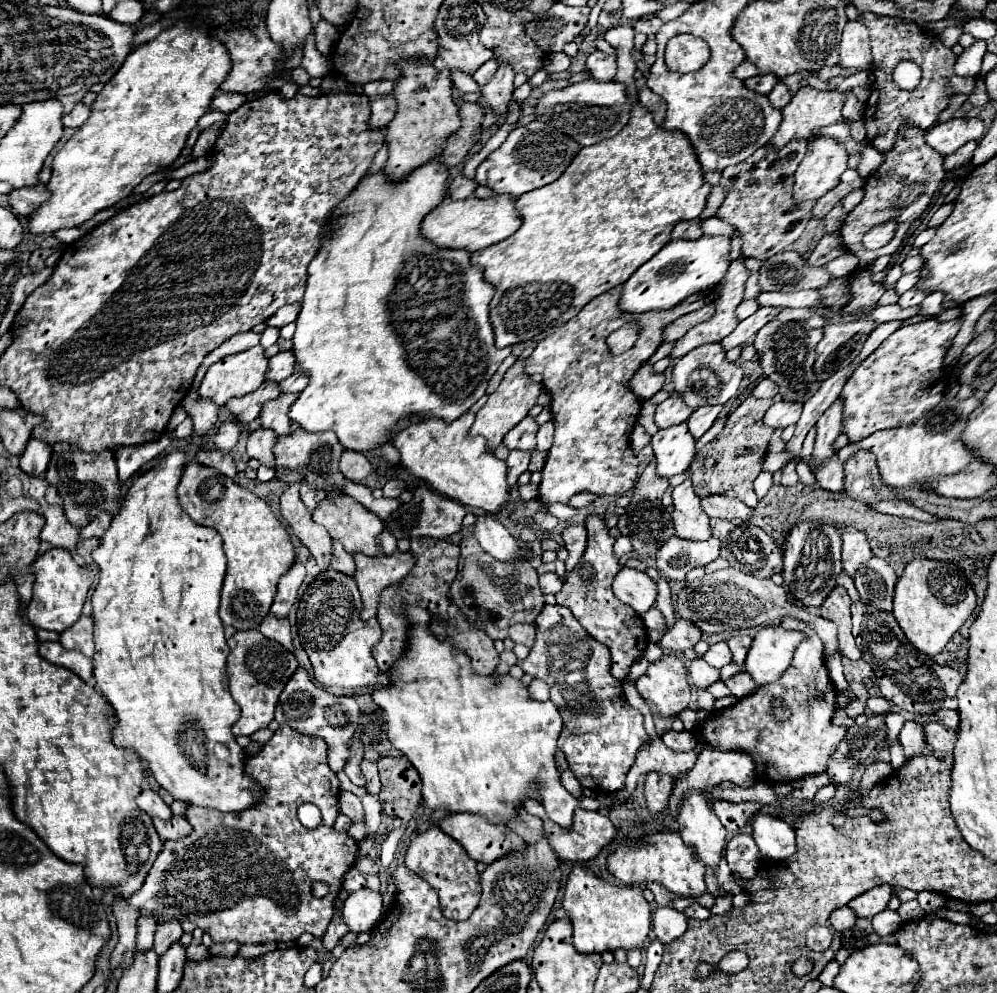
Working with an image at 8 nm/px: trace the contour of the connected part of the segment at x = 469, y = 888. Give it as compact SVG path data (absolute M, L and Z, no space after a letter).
M428 829L420 833L408 847L404 865L418 873L422 879L426 879L440 897L440 909L444 917L454 921L464 921L470 917L474 907L480 901L480 883L476 873L476 861L468 857L468 853L454 841L450 835L442 833L440 829Z

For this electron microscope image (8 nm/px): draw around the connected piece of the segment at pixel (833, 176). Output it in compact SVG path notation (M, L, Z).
M828 137L812 139L808 143L808 151L806 151L802 163L798 165L798 169L794 173L794 177L796 177L796 183L794 183L794 201L820 199L822 195L832 191L840 183L840 175L848 167L846 161L848 161L846 147L842 143L838 143L836 139L828 139Z

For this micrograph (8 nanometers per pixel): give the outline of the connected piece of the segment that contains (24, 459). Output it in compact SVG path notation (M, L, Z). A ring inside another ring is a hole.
M30 439L26 451L20 455L20 469L32 477L44 477L50 465L50 445Z

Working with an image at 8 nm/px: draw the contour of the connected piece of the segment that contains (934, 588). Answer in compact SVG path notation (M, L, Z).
M914 559L906 565L894 589L894 617L906 639L924 655L940 653L962 623L972 615L976 595L962 569L948 561Z

